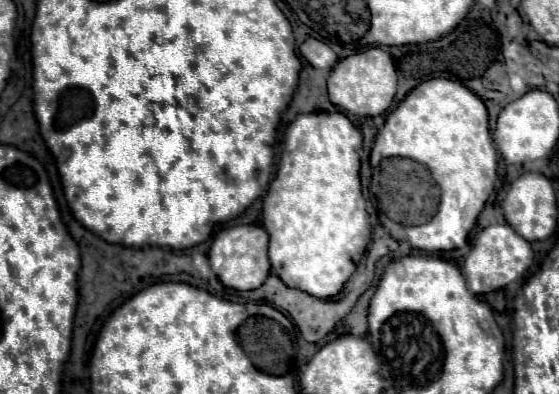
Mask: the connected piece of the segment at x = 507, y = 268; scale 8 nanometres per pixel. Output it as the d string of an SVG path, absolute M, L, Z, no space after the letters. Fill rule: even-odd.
M489 225L485 227L479 235L477 241L471 249L471 253L465 259L463 265L463 275L467 279L467 287L475 293L475 295L485 295L497 289L503 289L505 285L513 283L515 279L519 279L533 263L533 249L531 243L525 241L523 237L519 237L511 225Z

